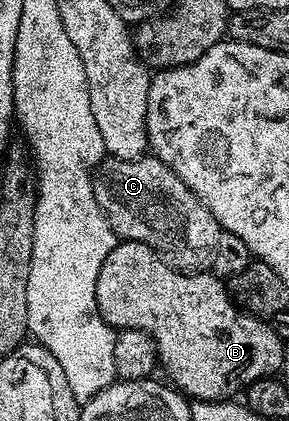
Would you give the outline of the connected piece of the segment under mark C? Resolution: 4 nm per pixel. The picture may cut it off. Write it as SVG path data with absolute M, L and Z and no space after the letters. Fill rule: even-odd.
M145 154L137 160L105 159L95 173L92 185L98 206L121 241L133 240L150 246L171 268L185 274L211 269L214 246L218 246L218 234L222 231L220 224L207 206L190 191L186 182L182 182L182 178L178 178L178 174L174 174L174 170L170 170L170 166L156 156Z

